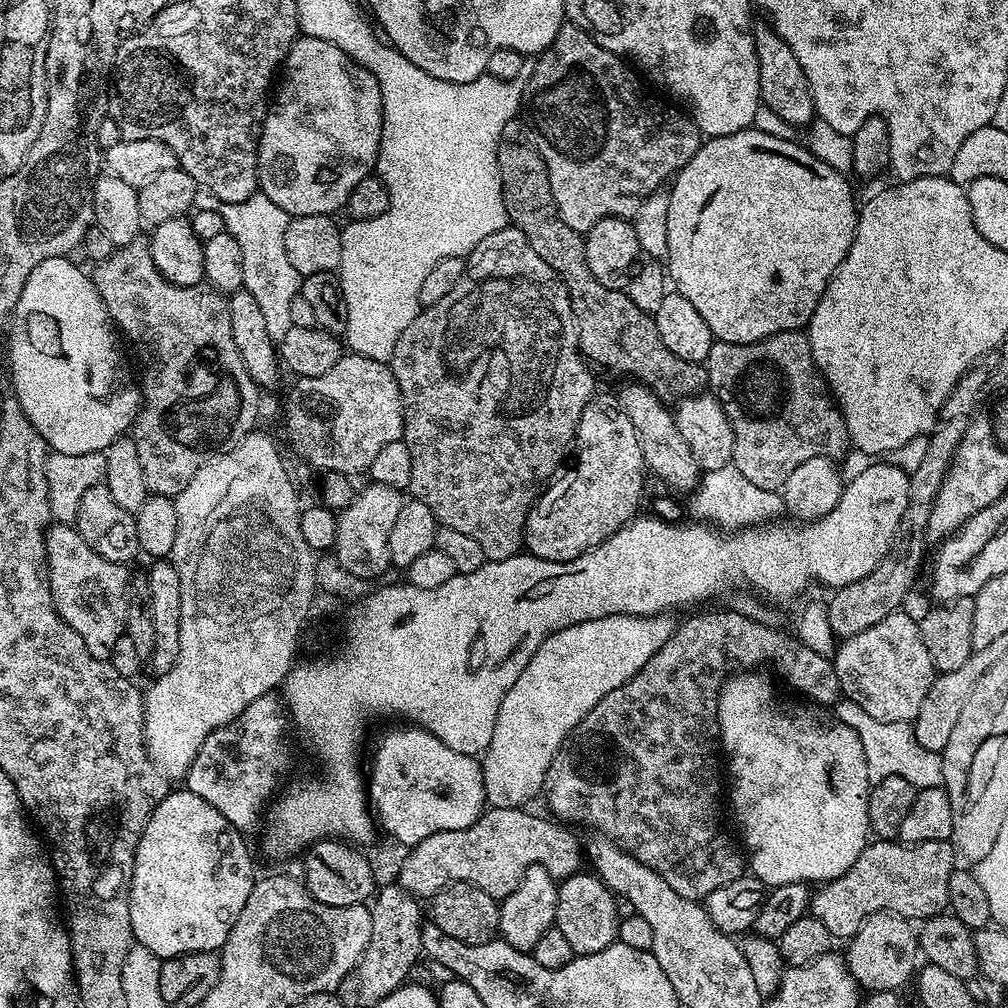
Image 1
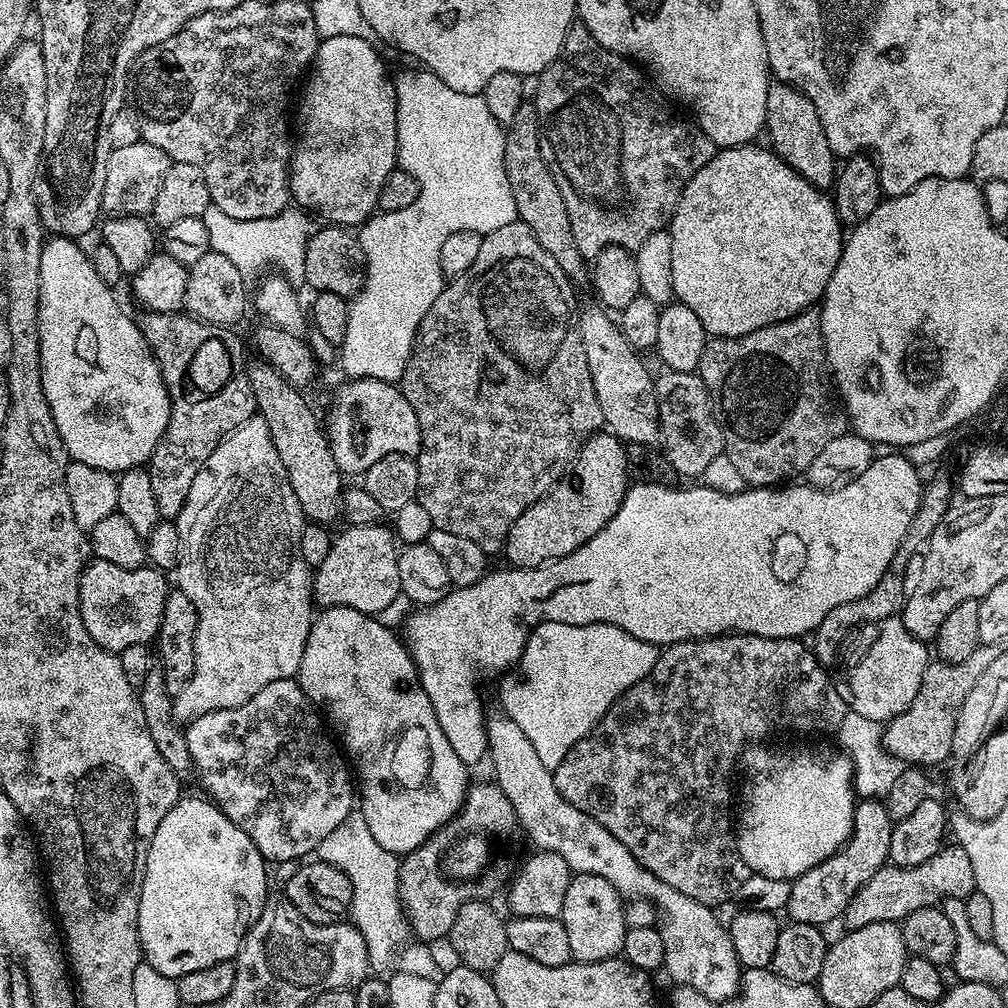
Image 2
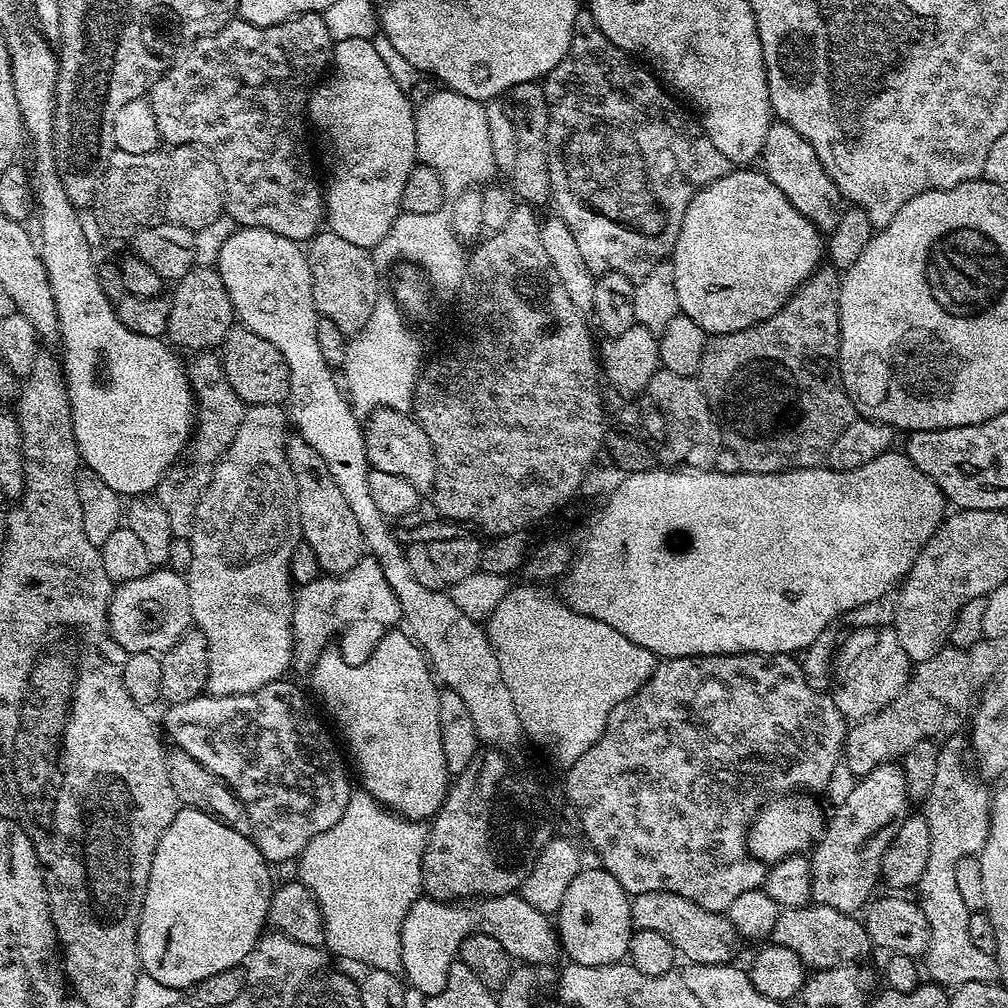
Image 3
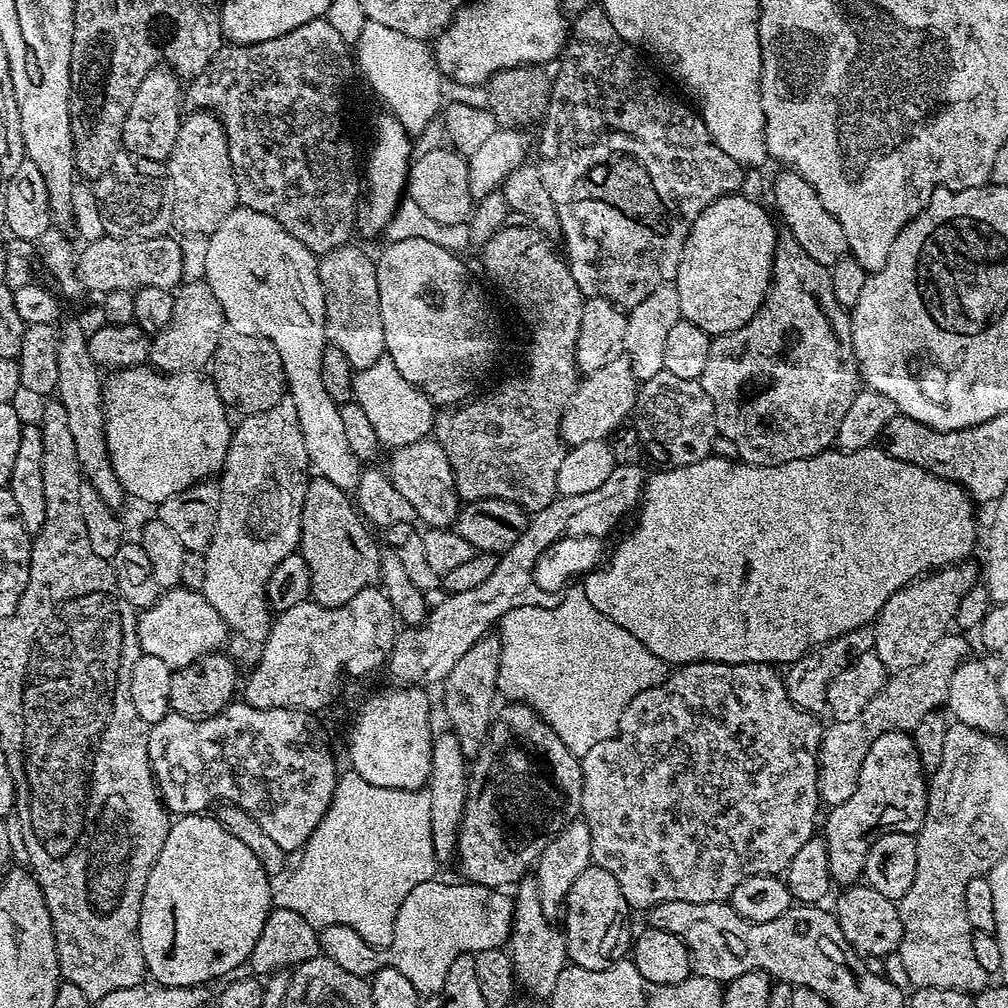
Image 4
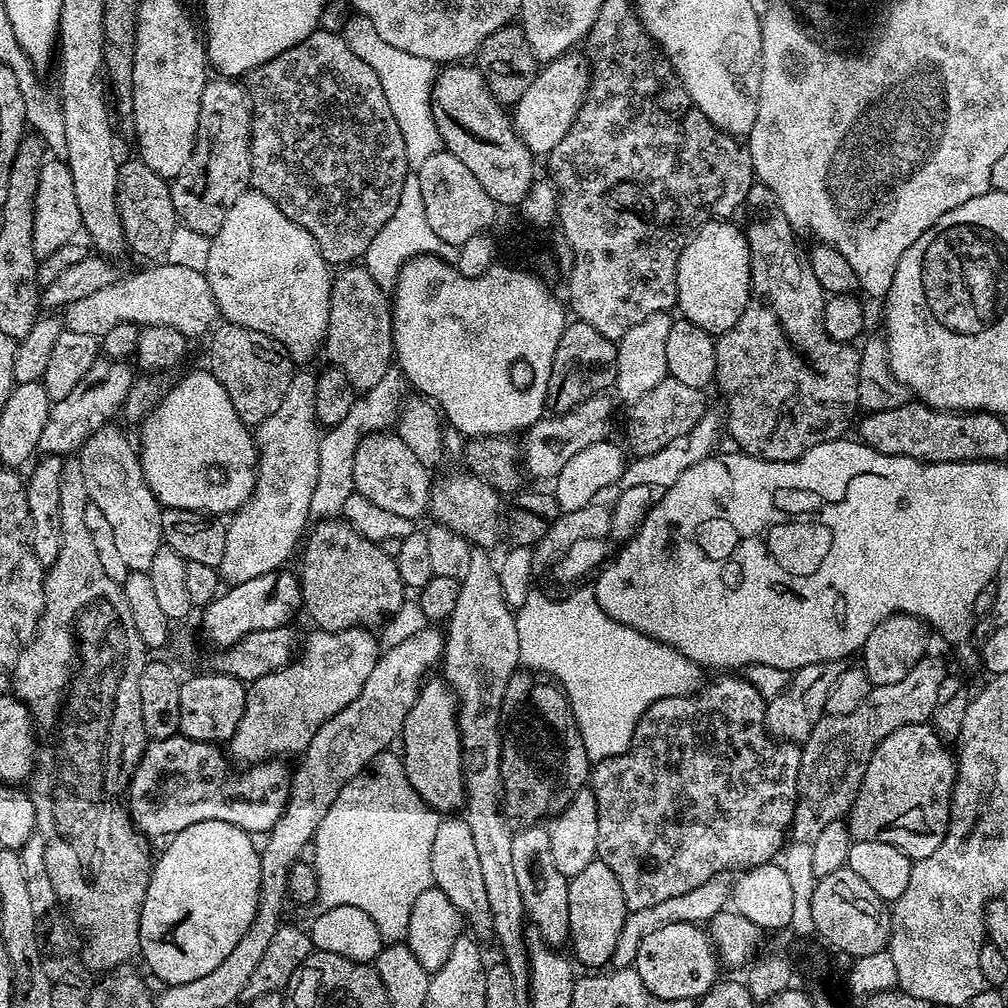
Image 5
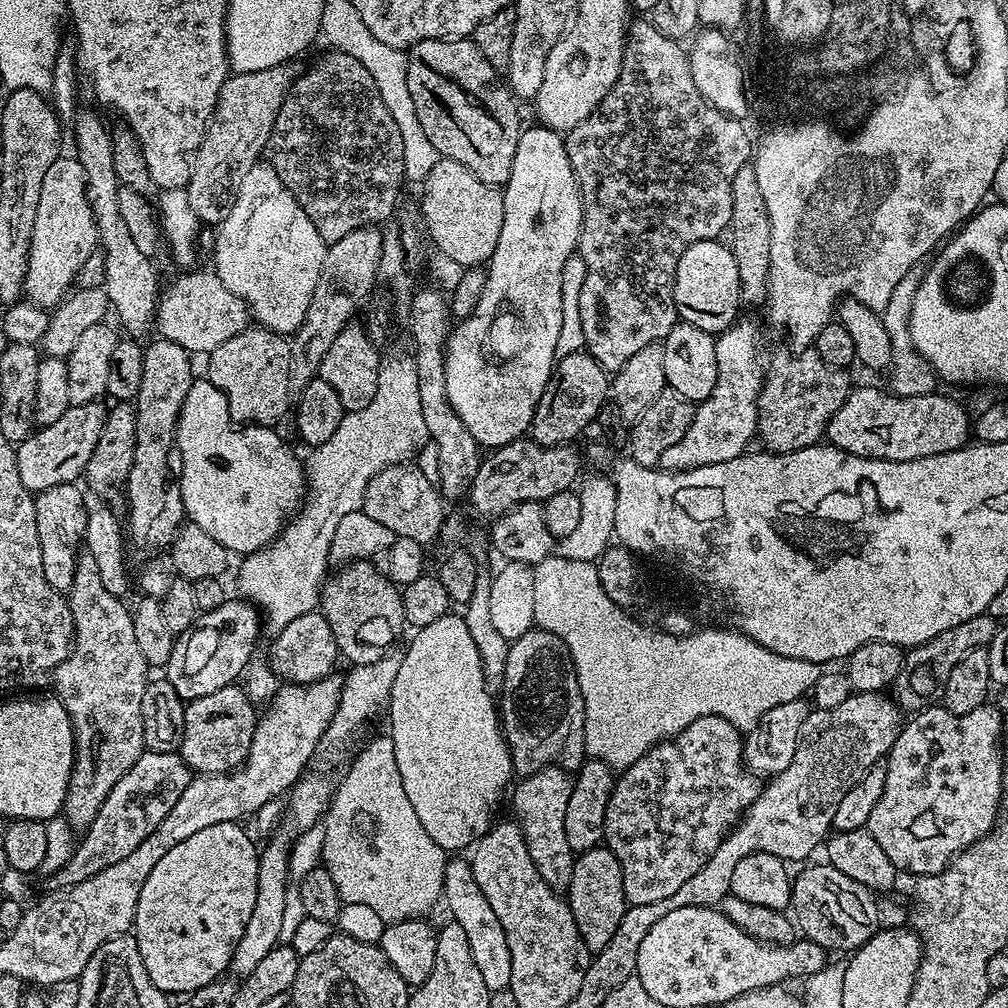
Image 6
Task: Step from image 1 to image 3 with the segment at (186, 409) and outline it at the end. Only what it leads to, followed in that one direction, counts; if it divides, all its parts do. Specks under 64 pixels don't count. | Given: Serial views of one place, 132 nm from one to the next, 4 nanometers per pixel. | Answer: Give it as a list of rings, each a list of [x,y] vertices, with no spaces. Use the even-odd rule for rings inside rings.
[[[197,351],[191,358],[193,360],[189,359],[186,367],[194,397],[194,431],[183,457],[166,470],[154,490],[156,500],[162,502],[162,510],[166,510],[166,519],[170,521],[170,530],[176,538],[191,537],[198,502],[208,489],[212,471],[220,457],[234,442],[234,434],[246,411],[244,399],[236,393],[234,386],[230,386],[223,359],[215,351]]]

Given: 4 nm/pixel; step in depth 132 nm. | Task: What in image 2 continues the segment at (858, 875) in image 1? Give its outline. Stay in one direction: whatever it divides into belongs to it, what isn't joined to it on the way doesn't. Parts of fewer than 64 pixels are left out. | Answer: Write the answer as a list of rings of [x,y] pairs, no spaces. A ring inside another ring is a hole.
[[[952,842],[934,854],[930,862],[922,862],[922,866],[900,868],[897,864],[889,863],[879,868],[874,878],[870,878],[870,882],[866,882],[866,886],[854,894],[848,909],[844,911],[842,924],[845,924],[845,929],[851,930],[870,926],[870,922],[902,922],[914,914],[914,910],[939,905],[950,896],[964,900],[975,891],[974,866],[970,866],[970,857],[959,844]]]

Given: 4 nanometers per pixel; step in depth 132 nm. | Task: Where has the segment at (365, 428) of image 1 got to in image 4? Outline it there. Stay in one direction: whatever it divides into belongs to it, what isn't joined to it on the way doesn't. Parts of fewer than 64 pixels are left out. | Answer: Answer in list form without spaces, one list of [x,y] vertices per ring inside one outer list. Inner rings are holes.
[[[435,438],[410,442],[410,446],[402,446],[391,453],[392,461],[386,464],[386,471],[391,476],[394,486],[414,506],[414,514],[421,525],[429,528],[452,528],[455,525],[456,517],[460,515],[462,501],[456,493],[456,479],[454,470],[450,466],[450,458],[446,458],[446,450]]]

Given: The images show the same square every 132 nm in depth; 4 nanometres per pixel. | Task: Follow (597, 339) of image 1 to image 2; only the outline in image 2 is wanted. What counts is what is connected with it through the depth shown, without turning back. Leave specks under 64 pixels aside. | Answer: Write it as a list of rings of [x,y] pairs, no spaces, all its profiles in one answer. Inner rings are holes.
[[[525,102],[522,106],[518,106],[518,114],[515,122],[507,129],[504,137],[504,165],[506,166],[506,178],[510,178],[510,190],[514,194],[514,206],[519,220],[526,226],[530,226],[530,230],[534,230],[534,238],[538,238],[538,242],[542,242],[542,250],[546,250],[550,254],[550,258],[554,258],[554,262],[558,262],[558,266],[562,266],[562,270],[568,275],[568,279],[573,282],[579,282],[586,276],[586,261],[584,255],[578,250],[578,246],[574,246],[574,230],[570,230],[570,214],[566,210],[566,202],[562,202],[562,190],[558,190],[558,182],[554,182],[554,174],[550,174],[548,164],[544,161],[542,154],[542,146],[540,145],[540,126],[536,118],[536,105],[532,102]]]

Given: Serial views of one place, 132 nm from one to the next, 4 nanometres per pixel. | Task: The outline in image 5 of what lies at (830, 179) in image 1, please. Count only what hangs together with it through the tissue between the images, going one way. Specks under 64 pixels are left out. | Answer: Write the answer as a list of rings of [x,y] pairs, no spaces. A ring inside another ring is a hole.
[[[711,219],[692,235],[678,258],[676,303],[683,319],[719,334],[730,330],[750,298],[750,246],[741,225],[731,219]]]

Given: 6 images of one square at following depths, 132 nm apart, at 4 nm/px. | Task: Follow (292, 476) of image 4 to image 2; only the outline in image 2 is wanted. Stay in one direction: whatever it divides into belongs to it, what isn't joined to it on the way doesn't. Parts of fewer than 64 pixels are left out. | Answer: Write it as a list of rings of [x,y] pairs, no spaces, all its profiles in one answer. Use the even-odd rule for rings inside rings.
[[[253,414],[245,424],[239,424],[220,445],[206,458],[206,462],[198,470],[194,482],[190,482],[190,494],[186,494],[186,506],[174,517],[180,543],[180,561],[175,566],[174,575],[179,591],[194,602],[194,610],[198,614],[198,630],[194,638],[194,674],[190,682],[180,691],[175,699],[175,719],[187,722],[202,714],[210,714],[214,710],[226,710],[234,706],[242,706],[242,702],[250,702],[258,690],[266,690],[270,682],[291,680],[300,671],[302,650],[306,650],[306,638],[310,634],[310,626],[314,619],[314,593],[312,582],[313,569],[308,567],[302,558],[300,543],[302,530],[306,523],[303,510],[298,506],[298,498],[294,498],[294,486],[290,486],[290,478],[286,474],[286,466],[282,466],[282,458],[278,458],[278,450],[274,450],[274,438],[270,438],[270,426],[266,426],[266,418]]]

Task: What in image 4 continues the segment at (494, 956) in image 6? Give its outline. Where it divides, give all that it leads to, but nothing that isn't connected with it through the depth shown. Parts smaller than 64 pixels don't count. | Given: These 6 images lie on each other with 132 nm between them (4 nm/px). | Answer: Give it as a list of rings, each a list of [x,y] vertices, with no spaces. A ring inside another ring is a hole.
[[[451,730],[437,731],[432,741],[432,762],[426,791],[430,794],[430,830],[437,861],[452,860],[456,854],[460,823],[466,810],[470,760],[462,754],[462,746]]]

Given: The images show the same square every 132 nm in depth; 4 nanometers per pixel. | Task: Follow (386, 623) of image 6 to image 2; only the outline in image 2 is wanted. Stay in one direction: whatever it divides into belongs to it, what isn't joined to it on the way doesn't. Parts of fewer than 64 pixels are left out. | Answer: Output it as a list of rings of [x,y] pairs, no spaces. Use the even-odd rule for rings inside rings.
[[[263,362],[247,369],[248,381],[256,399],[256,412],[266,418],[266,426],[270,426],[270,438],[274,438],[274,450],[278,450],[278,458],[282,458],[282,466],[286,466],[286,474],[290,478],[290,486],[294,486],[294,498],[298,498],[298,506],[303,510],[305,517],[313,524],[331,525],[331,520],[340,520],[342,516],[342,473],[334,462],[334,454],[328,445],[328,433],[325,425],[316,417],[314,409],[308,405],[301,389],[292,384],[274,366]]]

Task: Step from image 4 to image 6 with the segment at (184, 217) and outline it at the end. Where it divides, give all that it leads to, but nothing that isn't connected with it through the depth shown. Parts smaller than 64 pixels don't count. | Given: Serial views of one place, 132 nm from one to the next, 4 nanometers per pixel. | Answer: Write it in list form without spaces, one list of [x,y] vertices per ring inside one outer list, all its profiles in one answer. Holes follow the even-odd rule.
[[[295,63],[279,64],[270,70],[254,70],[253,72],[237,72],[229,75],[228,81],[218,94],[216,109],[208,124],[206,134],[202,138],[200,148],[192,157],[192,173],[188,179],[188,197],[194,214],[198,214],[201,225],[218,226],[234,210],[234,202],[238,190],[242,186],[242,178],[246,178],[246,170],[250,170],[265,155],[268,139],[274,130],[274,122],[286,102],[292,84],[296,81],[298,68]]]

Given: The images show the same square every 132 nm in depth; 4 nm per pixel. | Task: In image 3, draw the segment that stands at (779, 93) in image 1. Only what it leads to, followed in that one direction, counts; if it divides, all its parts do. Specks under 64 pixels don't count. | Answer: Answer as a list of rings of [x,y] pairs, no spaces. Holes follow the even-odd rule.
[[[773,122],[766,130],[766,142],[762,146],[759,159],[764,160],[762,171],[786,194],[786,198],[821,234],[827,234],[838,226],[838,218],[842,218],[846,201],[844,195],[834,186],[834,178],[826,174],[814,146],[794,130],[794,126]]]

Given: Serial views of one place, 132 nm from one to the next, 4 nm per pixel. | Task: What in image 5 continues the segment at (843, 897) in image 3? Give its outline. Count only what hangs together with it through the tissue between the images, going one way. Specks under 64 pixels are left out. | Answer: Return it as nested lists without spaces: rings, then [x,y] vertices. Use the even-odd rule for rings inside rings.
[[[931,723],[898,726],[894,734],[886,734],[874,750],[862,778],[862,786],[848,811],[846,823],[853,840],[879,840],[881,837],[890,846],[898,846],[902,854],[916,860],[930,858],[942,838],[946,838],[950,802],[952,801],[952,783],[956,780],[956,758],[953,749],[944,737],[936,733]]]

